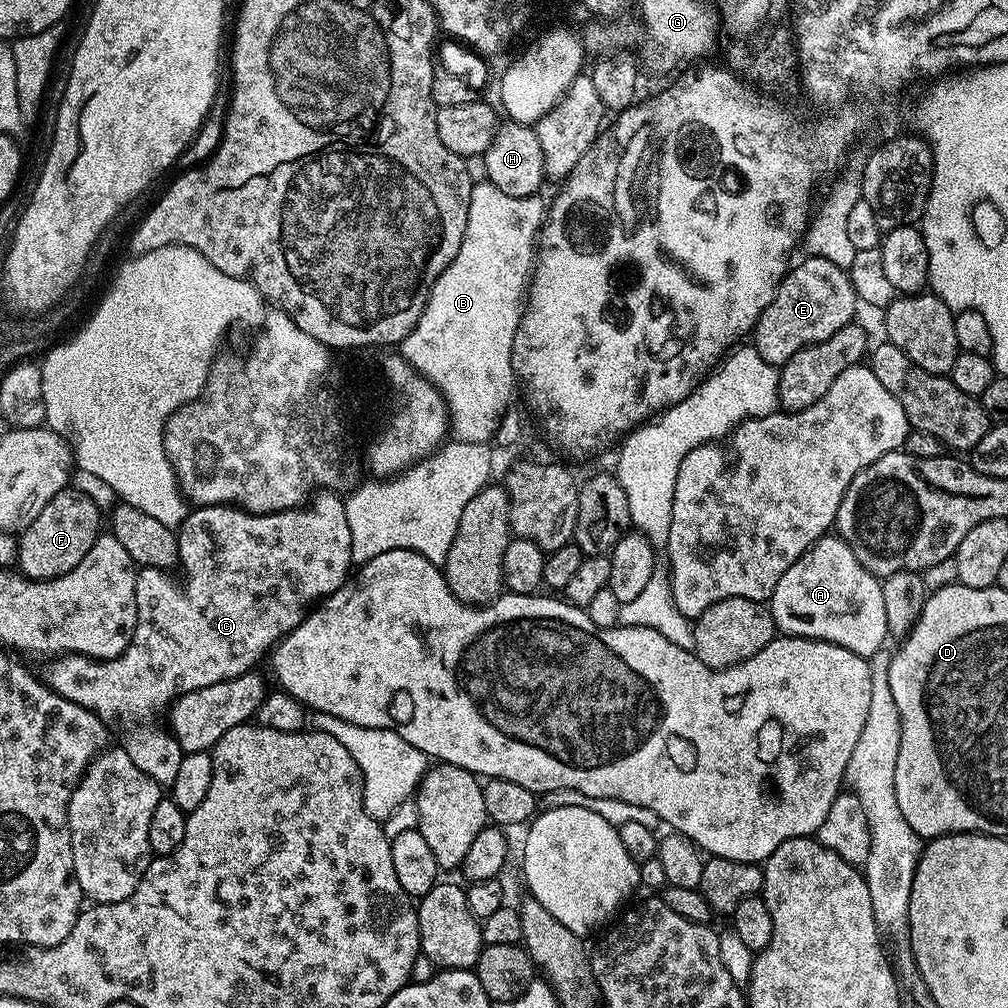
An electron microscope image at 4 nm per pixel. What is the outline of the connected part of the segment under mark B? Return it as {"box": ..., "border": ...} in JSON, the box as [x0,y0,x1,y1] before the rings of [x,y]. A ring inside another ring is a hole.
{"box":[398,182,546,444],"border":[[[476,182],[472,185],[470,194],[470,206],[468,207],[468,221],[466,222],[466,234],[462,238],[462,246],[456,257],[442,270],[442,274],[432,283],[432,289],[428,295],[428,301],[424,312],[418,318],[416,328],[410,330],[407,338],[400,341],[398,345],[399,355],[408,361],[408,365],[415,372],[425,376],[436,389],[444,395],[444,401],[448,403],[448,414],[450,417],[450,436],[453,441],[461,440],[471,444],[488,444],[492,435],[500,432],[500,423],[504,413],[508,411],[512,400],[512,380],[514,384],[514,369],[512,366],[512,347],[514,346],[514,334],[520,325],[522,315],[522,301],[526,296],[526,285],[534,271],[534,257],[537,255],[538,237],[540,229],[546,219],[546,200],[544,204],[543,195],[527,196],[526,198],[514,198],[510,194],[502,194],[498,186],[487,182]]]}

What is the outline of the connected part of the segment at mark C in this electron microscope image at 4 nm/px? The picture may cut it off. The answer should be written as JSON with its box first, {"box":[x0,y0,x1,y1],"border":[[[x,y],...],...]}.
{"box":[46,490,354,725],"border":[[[320,490],[320,493],[318,493],[308,505],[305,503],[303,506],[281,510],[279,512],[245,512],[243,508],[239,506],[233,506],[231,504],[210,504],[207,506],[193,507],[191,511],[189,511],[188,517],[184,520],[184,523],[178,532],[178,539],[180,541],[179,563],[182,565],[182,568],[184,564],[184,572],[186,575],[188,575],[188,577],[186,577],[184,580],[184,588],[179,584],[178,581],[175,580],[174,577],[172,577],[172,574],[169,574],[163,568],[149,568],[147,566],[141,567],[136,573],[136,629],[134,630],[132,641],[130,642],[130,646],[127,648],[127,650],[125,650],[125,652],[118,658],[114,658],[113,660],[91,660],[88,656],[62,656],[53,659],[51,663],[49,663],[52,665],[50,665],[48,668],[48,676],[46,675],[46,683],[48,687],[53,688],[53,690],[56,691],[56,693],[62,698],[66,698],[70,702],[78,702],[78,706],[90,709],[90,711],[92,711],[95,716],[99,716],[100,719],[105,722],[111,722],[113,725],[115,725],[114,723],[136,724],[139,722],[139,720],[150,719],[151,716],[159,710],[159,708],[167,709],[169,705],[171,705],[172,701],[177,700],[177,698],[180,696],[184,696],[187,694],[187,692],[193,692],[194,690],[205,688],[211,684],[217,684],[223,680],[233,680],[242,674],[253,671],[253,669],[257,667],[256,663],[258,663],[259,660],[263,658],[263,656],[265,659],[265,657],[271,653],[272,649],[275,648],[276,644],[280,639],[282,639],[282,637],[284,637],[286,634],[290,634],[290,630],[294,630],[301,622],[303,622],[305,616],[308,615],[313,605],[323,600],[326,596],[333,596],[337,590],[339,590],[340,587],[342,587],[342,585],[350,579],[350,573],[354,568],[352,563],[352,547],[350,546],[350,522],[346,522],[346,506],[344,505],[344,500],[341,499],[341,497],[336,497],[336,495],[337,493],[332,490]]]}

